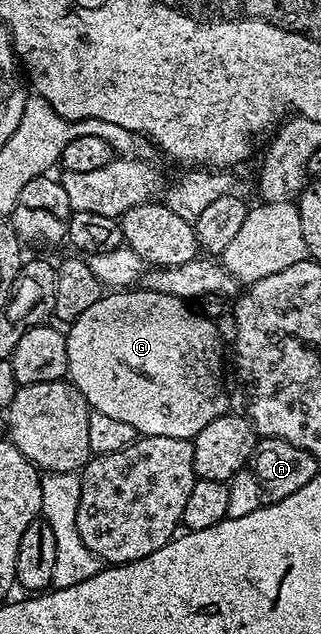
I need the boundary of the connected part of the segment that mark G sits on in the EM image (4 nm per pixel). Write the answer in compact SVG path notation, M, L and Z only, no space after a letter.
M114 290L109 294L103 295L101 300L96 302L96 306L88 306L88 310L84 310L84 314L80 314L80 318L73 321L69 325L70 332L66 336L66 345L68 346L68 376L80 390L80 394L84 394L84 398L90 404L91 409L100 414L109 414L111 418L117 418L120 422L128 422L128 426L132 426L142 436L163 436L164 438L184 438L185 440L193 441L196 434L200 434L200 430L204 430L204 426L208 426L208 422L212 422L217 416L227 415L228 408L226 408L226 396L222 393L222 340L218 337L218 328L213 319L209 316L203 316L201 311L195 310L194 312L189 303L184 300L178 300L174 296L168 294L160 294L159 292L152 292L149 290Z

